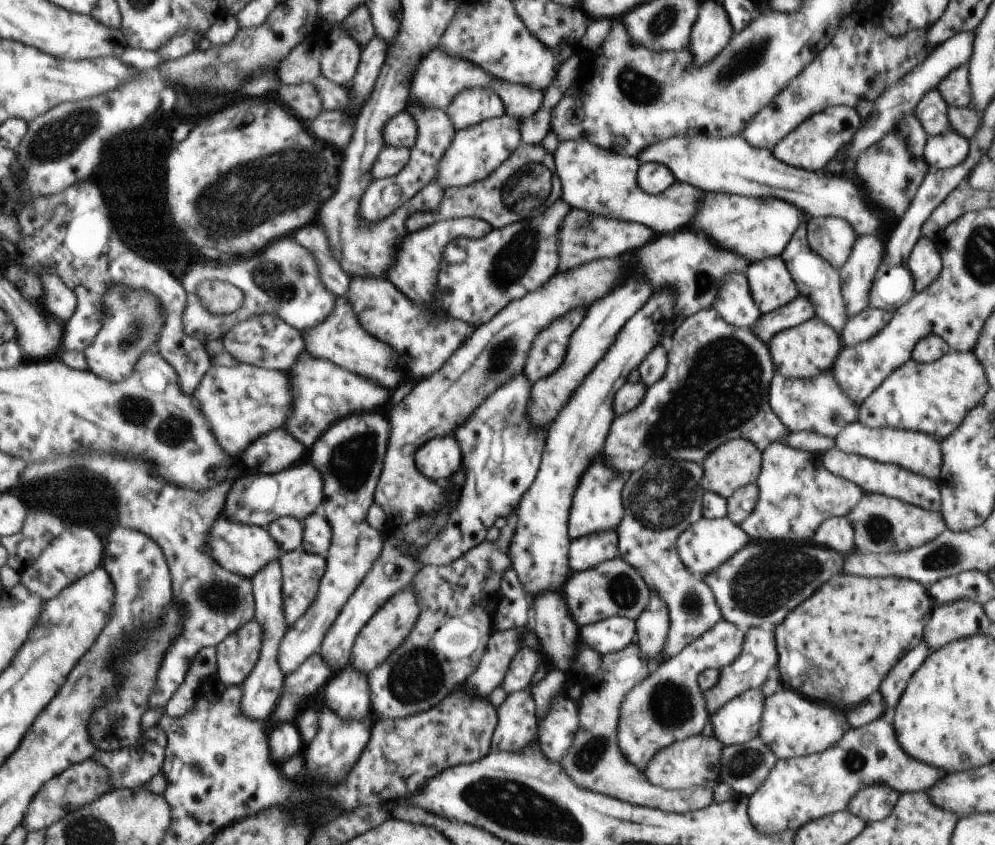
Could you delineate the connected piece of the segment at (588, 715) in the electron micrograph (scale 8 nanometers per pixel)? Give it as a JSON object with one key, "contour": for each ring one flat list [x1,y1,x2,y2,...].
{"contour":[[637,642,620,652,601,656,602,664,595,676,584,683,582,700,577,701,579,727,572,746,560,766,568,778,590,792,600,793,633,805,652,807,673,813,690,813,702,810,714,802,710,788,666,790,648,782,636,766,630,764,620,750,617,737,620,710,626,694,649,675,648,658,642,654]]}

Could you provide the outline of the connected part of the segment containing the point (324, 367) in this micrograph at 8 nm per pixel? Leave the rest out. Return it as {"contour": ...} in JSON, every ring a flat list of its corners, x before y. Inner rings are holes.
{"contour":[[306,348,298,356,297,362,288,368,287,378,290,378,292,386,292,412,286,418,286,430,302,442,306,448,314,444,314,440,320,438,320,434,336,420,350,412,360,410,372,410,388,400,388,390,382,390,374,386,370,380,358,378,350,374,348,370,338,368,328,360,320,360,310,355]]}

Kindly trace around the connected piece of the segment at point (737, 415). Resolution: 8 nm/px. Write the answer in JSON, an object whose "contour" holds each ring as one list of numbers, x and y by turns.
{"contour":[[712,306,686,317,667,346,668,367,664,377,647,388,642,403,635,410,612,422,602,453,611,469,630,474,647,461,662,456,702,464,710,453,726,442,745,439,754,445,781,443,791,434,769,406,767,395,776,369,769,347,753,331,726,323]]}

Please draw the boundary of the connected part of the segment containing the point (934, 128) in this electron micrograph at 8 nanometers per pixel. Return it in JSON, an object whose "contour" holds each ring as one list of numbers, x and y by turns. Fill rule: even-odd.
{"contour":[[937,88,930,90,917,105,915,116,927,136,939,136,952,130,948,119,949,107,938,93]]}

